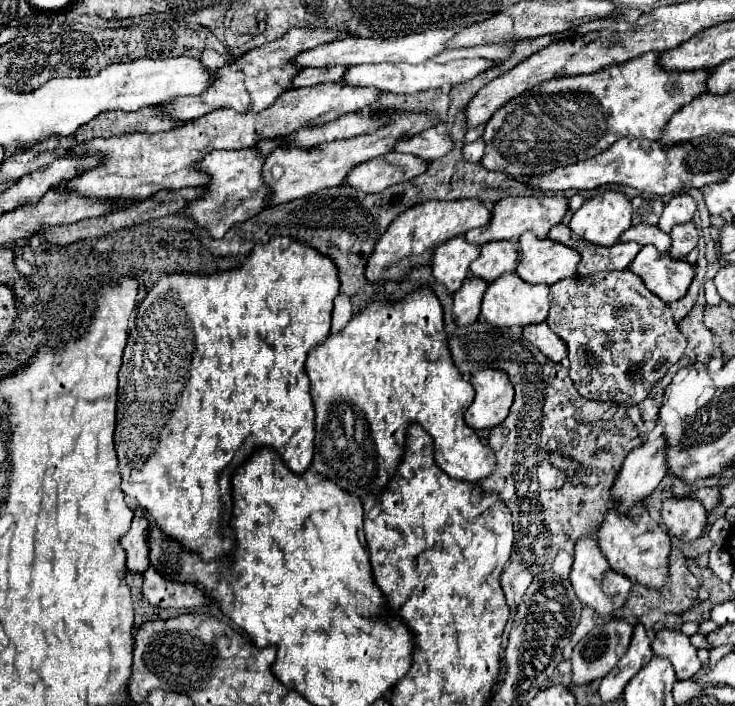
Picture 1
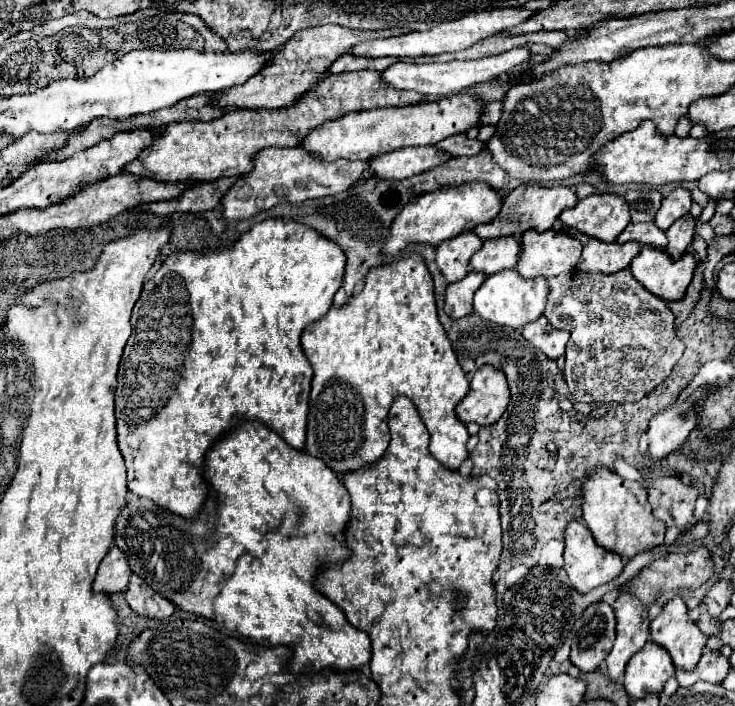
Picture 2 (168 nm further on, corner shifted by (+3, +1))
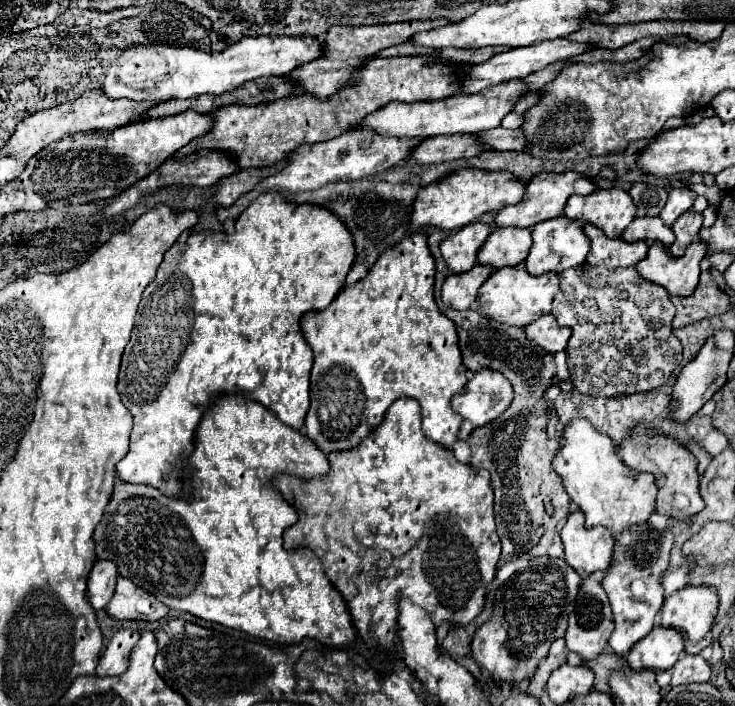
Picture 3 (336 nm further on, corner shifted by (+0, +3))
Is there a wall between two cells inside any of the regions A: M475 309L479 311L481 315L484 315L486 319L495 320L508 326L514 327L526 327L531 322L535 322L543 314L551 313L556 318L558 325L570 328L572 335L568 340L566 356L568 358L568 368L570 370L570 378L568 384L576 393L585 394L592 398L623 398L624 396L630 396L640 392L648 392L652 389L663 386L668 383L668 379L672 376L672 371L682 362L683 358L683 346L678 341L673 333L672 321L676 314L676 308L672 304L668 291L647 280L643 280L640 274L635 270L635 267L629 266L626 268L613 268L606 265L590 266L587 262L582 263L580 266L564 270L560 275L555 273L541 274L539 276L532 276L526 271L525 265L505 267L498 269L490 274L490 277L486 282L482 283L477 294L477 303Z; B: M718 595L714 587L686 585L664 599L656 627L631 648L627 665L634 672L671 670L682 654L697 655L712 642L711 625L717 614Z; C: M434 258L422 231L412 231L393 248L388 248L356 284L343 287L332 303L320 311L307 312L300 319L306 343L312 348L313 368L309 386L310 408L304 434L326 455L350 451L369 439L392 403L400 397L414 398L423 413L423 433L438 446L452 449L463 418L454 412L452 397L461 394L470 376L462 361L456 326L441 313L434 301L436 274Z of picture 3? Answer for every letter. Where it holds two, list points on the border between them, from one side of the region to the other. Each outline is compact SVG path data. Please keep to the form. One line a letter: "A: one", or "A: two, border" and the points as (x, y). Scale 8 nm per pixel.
A: two, border (559, 275), (558, 288), (551, 301), (551, 312)
B: two, border (657, 624), (671, 627), (681, 636), (684, 653)
C: one

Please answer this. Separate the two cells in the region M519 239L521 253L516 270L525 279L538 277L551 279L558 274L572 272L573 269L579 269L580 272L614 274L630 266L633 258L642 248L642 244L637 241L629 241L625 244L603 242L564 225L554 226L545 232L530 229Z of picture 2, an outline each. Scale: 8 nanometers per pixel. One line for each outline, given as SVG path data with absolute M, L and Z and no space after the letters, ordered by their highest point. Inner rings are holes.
M559 225L549 228L545 232L527 230L519 239L521 253L516 270L525 279L538 277L551 279L558 274L572 272L573 269L576 269L579 257L582 254L581 241L564 232Z
M561 225L561 229L581 241L582 254L576 267L580 272L614 274L630 266L633 258L642 248L642 244L637 241L629 241L625 244L608 243L587 237L587 234L582 234L572 227Z

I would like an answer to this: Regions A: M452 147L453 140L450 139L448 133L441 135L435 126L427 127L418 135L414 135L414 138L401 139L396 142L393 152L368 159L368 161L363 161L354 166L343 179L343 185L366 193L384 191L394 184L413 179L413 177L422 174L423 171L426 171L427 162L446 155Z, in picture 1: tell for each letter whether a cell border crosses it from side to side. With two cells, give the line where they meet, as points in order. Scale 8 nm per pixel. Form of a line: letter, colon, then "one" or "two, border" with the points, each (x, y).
A: two, border (393, 152), (414, 154), (426, 162)

